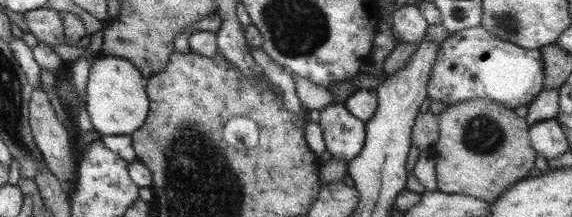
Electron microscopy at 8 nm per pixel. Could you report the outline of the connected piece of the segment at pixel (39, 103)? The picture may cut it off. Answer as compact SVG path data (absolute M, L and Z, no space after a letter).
M33 89L30 94L30 104L28 104L28 111L30 111L30 129L34 135L34 141L38 145L38 149L42 153L42 157L54 176L58 177L59 181L65 181L67 184L68 194L75 188L75 181L77 176L77 158L78 152L72 151L70 147L70 133L66 127L59 122L56 112L48 99L48 94L39 89Z

